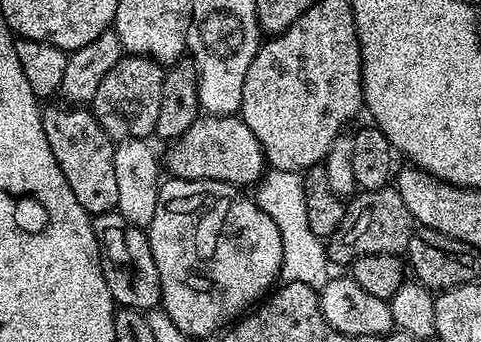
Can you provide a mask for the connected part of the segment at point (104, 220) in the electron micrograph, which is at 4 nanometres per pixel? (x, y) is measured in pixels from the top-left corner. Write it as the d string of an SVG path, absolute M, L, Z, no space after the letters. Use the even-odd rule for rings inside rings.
M118 210L101 213L92 218L93 233L99 246L99 264L103 267L105 285L120 308L132 307L134 311L156 310L161 303L161 281L157 273L157 261L153 261L153 249L142 227L125 221Z

